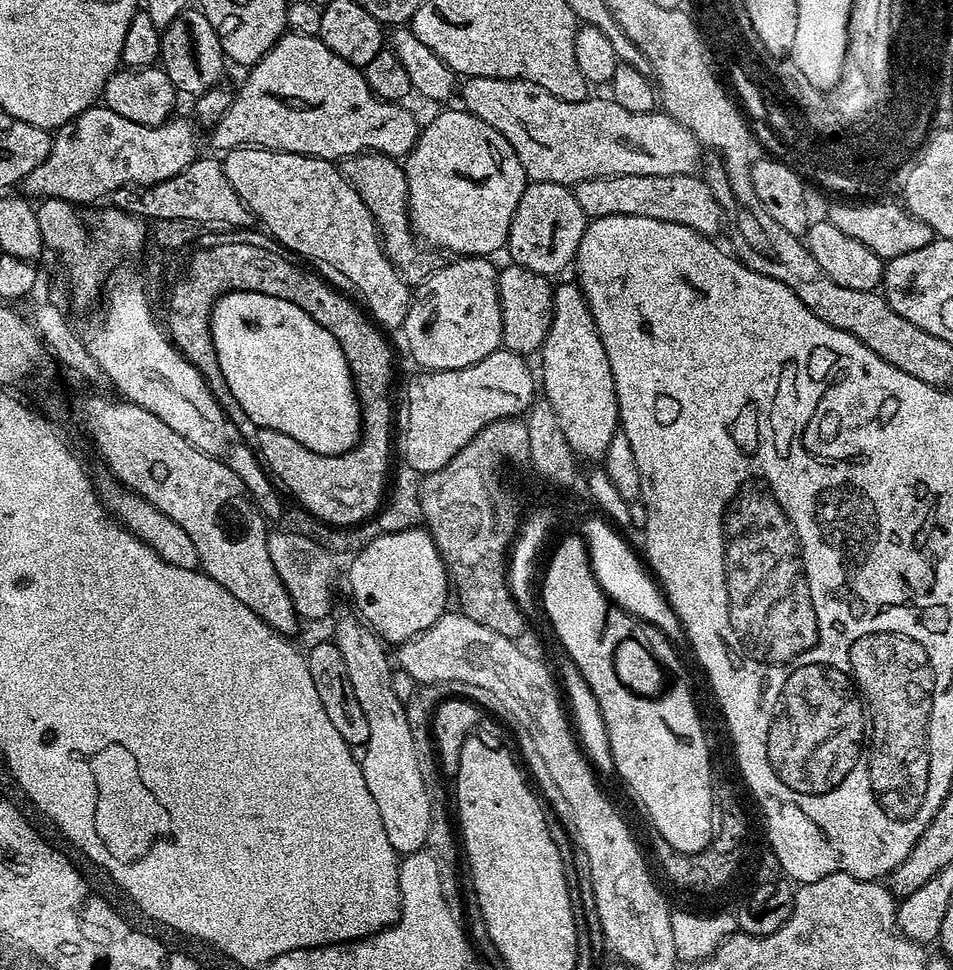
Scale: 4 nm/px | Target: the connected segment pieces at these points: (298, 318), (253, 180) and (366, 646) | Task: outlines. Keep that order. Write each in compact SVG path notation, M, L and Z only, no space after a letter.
M228 292L220 297L212 306L212 317L208 320L208 325L212 331L212 342L216 351L216 358L222 378L229 386L230 394L238 400L238 405L246 414L248 421L256 428L271 428L273 432L283 432L290 438L294 438L302 446L314 450L320 456L340 456L344 452L350 451L360 439L360 410L361 401L356 401L358 388L352 384L351 372L348 369L346 357L339 346L334 334L314 320L305 310L296 306L294 302L288 302L283 298L274 298L267 294L252 292Z
M250 147L231 149L225 156L228 157L223 157L222 167L229 182L253 217L257 221L261 220L265 230L281 244L277 244L281 249L289 253L297 252L298 255L329 268L336 275L335 283L351 293L381 329L403 329L408 306L412 303L410 285L397 274L395 266L388 262L384 245L380 243L376 219L333 161Z
M352 616L338 617L336 629L330 636L338 650L342 650L342 662L346 662L350 686L362 706L362 714L366 714L366 726L370 726L360 769L366 778L366 790L370 790L378 805L378 814L382 818L382 827L386 829L386 838L390 838L390 846L394 846L397 854L418 852L430 840L430 810L434 800L428 797L431 796L430 790L424 784L418 754L414 754L414 738L410 734L410 722L406 722L405 701L393 691L391 674L394 664L390 652L387 652L389 649L363 620Z

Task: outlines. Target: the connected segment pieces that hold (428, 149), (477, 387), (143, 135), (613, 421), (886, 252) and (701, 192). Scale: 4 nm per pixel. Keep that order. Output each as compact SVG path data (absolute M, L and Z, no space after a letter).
M463 107L448 108L438 113L428 125L423 125L416 145L403 157L402 167L408 187L408 222L411 231L425 245L445 253L456 252L452 254L460 258L488 258L493 255L491 252L499 248L501 251L507 245L510 222L514 210L518 210L518 198L524 193L526 177L522 162L518 162L518 154L514 154L514 146L510 146L494 126L486 126L482 118L464 111Z
M501 350L482 358L482 362L474 362L474 366L466 366L458 370L421 371L404 388L404 401L398 408L398 456L407 467L418 474L427 474L434 470L442 470L450 458L458 454L482 431L496 420L520 418L532 407L538 396L538 380L528 369L529 361L517 354Z
M93 106L55 129L50 154L22 181L25 197L65 200L77 206L111 197L120 188L166 182L197 159L198 128L187 115L173 115L165 124L142 126L103 106Z
M575 283L555 285L552 321L540 358L543 399L558 414L558 423L573 456L581 461L599 461L618 434L618 398L610 374L610 358L606 358L592 312Z
M838 202L832 204L825 212L823 219L830 226L842 230L846 238L854 238L854 242L862 242L882 261L898 258L898 254L910 254L910 250L922 250L922 246L930 246L934 233L922 219L911 215L908 209L896 204L858 204L862 202Z
M689 174L687 176L607 176L606 178L590 178L586 182L578 182L574 186L576 193L576 201L578 206L582 206L584 215L589 218L597 216L641 216L642 218L658 218L658 222L678 222L678 226L690 226L690 230L698 230L706 237L712 238L717 234L716 231L721 231L722 228L722 213L720 210L720 203L714 198L712 193L713 187L704 180L699 180L699 175Z

